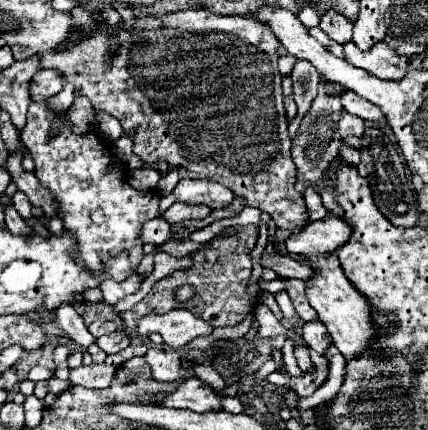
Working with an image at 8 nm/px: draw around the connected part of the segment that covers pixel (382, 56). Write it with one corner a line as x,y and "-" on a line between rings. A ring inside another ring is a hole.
346,43
344,53
346,53
346,61
352,63
354,67
364,69
378,79
394,79
394,81
398,81
398,79
402,79
402,75
406,75
406,65
410,61
408,57
400,57
386,43
376,43
366,53
360,51
354,43

